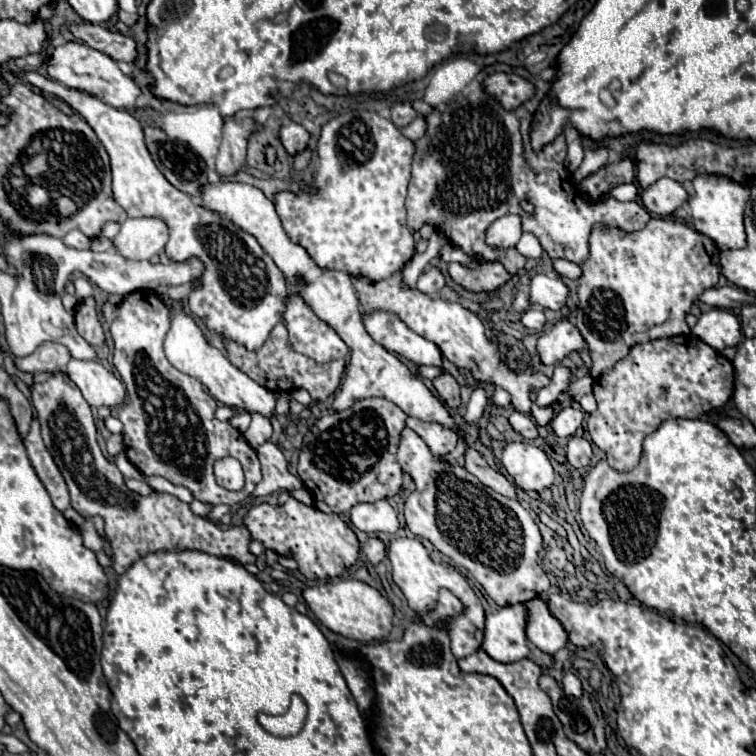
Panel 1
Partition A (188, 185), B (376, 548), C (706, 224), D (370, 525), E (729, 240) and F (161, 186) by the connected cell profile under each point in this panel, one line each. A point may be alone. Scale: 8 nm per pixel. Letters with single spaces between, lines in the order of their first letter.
A
B
C E
D
F

